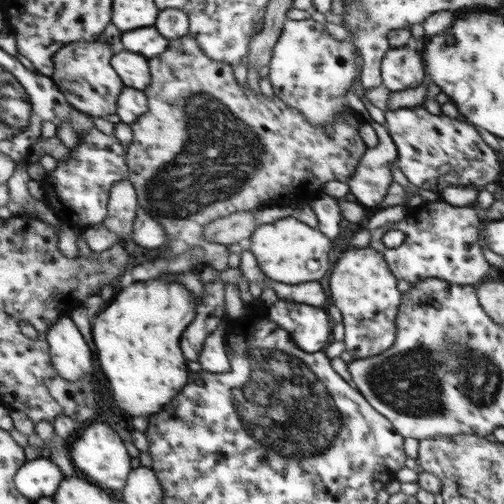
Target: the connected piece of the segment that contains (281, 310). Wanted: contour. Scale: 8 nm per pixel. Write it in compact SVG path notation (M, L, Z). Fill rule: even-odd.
M278 300L270 308L270 320L292 334L297 346L310 353L326 351L332 340L332 318L316 304Z

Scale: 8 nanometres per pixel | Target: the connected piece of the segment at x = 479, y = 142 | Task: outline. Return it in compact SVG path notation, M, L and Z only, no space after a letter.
M416 105L411 108L400 108L394 111L384 112L386 114L386 126L394 144L397 146L397 167L404 176L418 188L430 190L438 195L449 186L477 186L484 189L490 182L500 183L503 174L503 161L501 154L486 145L473 125L466 121L454 120L448 116L434 115L424 105Z

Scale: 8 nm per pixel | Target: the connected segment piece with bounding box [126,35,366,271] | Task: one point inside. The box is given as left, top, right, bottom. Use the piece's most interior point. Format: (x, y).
(273, 155)

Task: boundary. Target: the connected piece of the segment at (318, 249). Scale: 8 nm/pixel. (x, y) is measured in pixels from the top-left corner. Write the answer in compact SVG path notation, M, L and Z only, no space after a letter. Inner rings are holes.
M289 216L272 224L260 225L250 244L266 274L278 282L302 284L322 280L332 268L333 239L319 228L300 221L298 216Z

